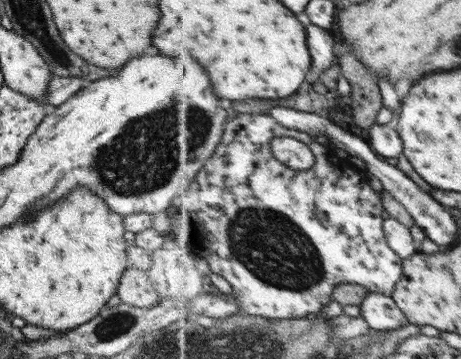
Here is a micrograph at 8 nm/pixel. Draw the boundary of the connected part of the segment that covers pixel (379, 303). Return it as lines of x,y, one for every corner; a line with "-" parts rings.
370,293
360,308
362,317
376,330
396,330
404,319
409,321
392,296

